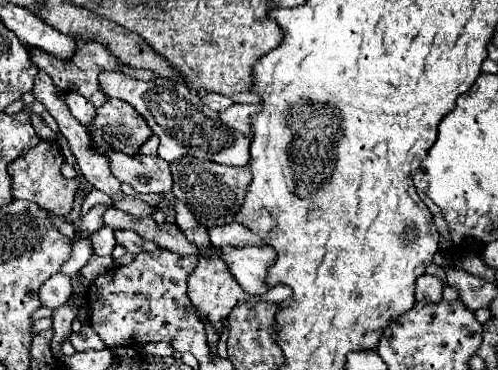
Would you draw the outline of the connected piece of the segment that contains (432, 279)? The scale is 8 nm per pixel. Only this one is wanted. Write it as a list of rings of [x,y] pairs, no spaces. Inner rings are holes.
[[[422,274],[422,278],[418,278],[416,282],[416,300],[420,302],[438,302],[442,300],[442,290],[444,290],[444,282],[434,276],[434,274]]]

